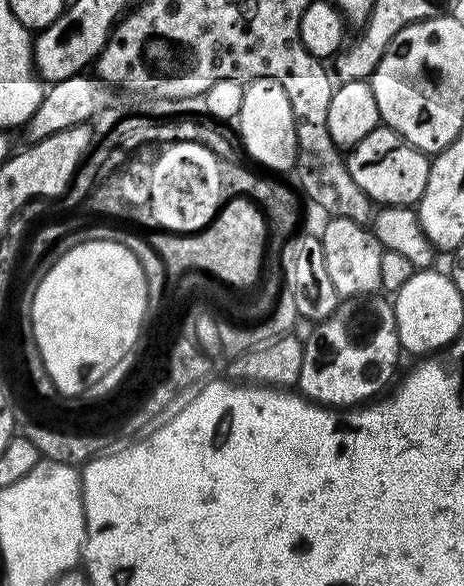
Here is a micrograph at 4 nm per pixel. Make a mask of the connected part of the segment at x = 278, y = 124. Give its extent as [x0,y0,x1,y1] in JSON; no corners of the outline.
[237,78,299,176]

